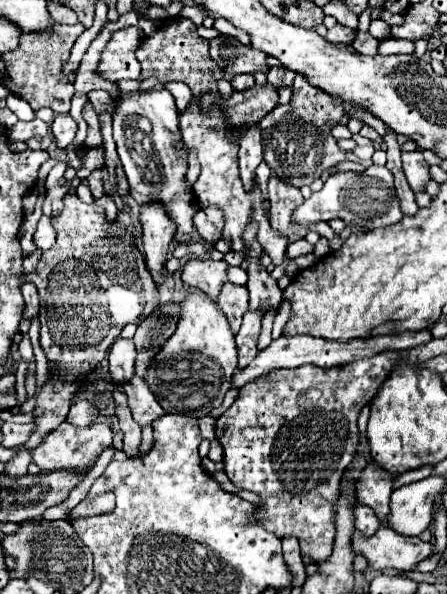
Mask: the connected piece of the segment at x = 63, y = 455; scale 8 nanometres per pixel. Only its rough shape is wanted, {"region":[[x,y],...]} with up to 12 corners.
{"region":[[104,423],[58,425],[32,449],[42,471],[86,469],[112,445]]}

